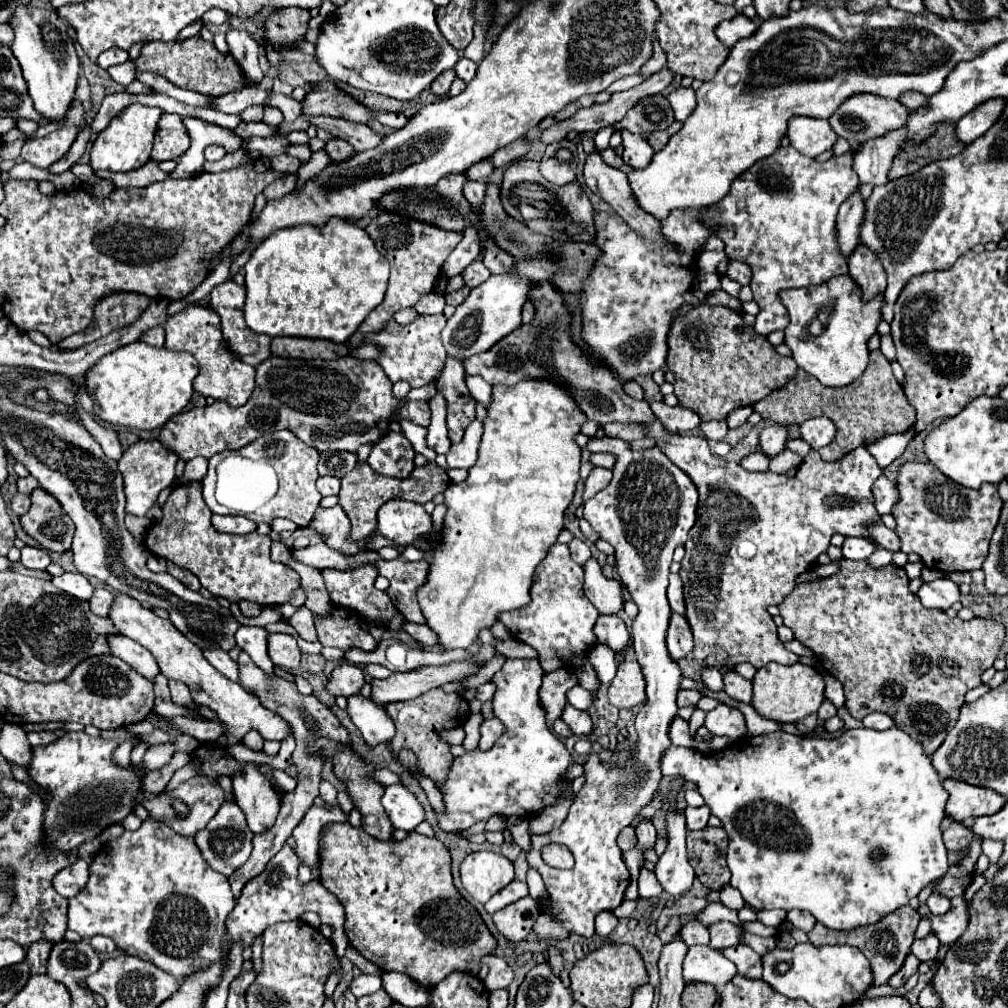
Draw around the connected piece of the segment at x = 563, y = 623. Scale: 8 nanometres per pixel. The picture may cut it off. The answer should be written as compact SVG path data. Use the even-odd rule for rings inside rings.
M555 543L549 547L549 553L541 565L531 585L531 603L525 609L505 611L499 621L511 631L517 641L531 645L539 653L539 663L545 673L559 667L569 667L573 653L587 653L595 645L593 625L599 617L599 611L589 603L583 593L583 569L577 565L567 545Z

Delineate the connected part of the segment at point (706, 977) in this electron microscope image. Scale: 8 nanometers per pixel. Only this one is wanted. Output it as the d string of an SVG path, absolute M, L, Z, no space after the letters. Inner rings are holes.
M709 945L689 947L683 961L683 979L687 983L709 983L715 989L721 989L721 985L731 981L733 975L737 975L735 965L717 949Z

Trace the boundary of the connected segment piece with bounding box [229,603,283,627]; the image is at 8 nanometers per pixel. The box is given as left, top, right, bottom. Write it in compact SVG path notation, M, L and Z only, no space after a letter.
M232 603L229 609L231 609L231 613L233 613L233 616L241 623L241 625L257 625L265 627L268 624L283 620L281 606L279 605L265 606L260 615L253 618L244 616L237 603Z

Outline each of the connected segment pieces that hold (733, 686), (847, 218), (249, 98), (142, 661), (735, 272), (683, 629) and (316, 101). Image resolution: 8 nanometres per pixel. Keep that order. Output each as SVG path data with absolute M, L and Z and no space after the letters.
M727 673L723 677L723 681L725 681L725 693L731 699L741 701L741 703L751 703L751 697L753 697L751 681L743 679L739 673Z
M853 193L841 207L837 215L837 245L839 253L847 259L859 245L859 223L865 213L865 203L859 193Z
M243 87L241 91L233 91L233 93L227 93L227 95L221 95L221 97L213 97L211 99L211 105L209 109L213 111L221 111L221 113L241 113L243 109L247 109L249 105L263 105L267 97L267 91L263 89L253 89L253 87Z
M107 635L107 643L115 657L123 659L127 665L137 669L137 673L141 673L143 677L153 679L159 673L159 667L157 667L157 661L153 659L153 655L145 647L131 641L129 637Z
M729 261L725 275L741 285L749 285L749 281L751 281L751 269L745 263L737 263L737 261Z
M679 613L671 615L669 629L667 629L667 649L673 661L687 657L693 651L693 637L687 625L687 619Z
M321 83L307 93L303 101L303 115L333 115L333 117L349 117L351 121L367 123L371 119L371 111L361 103L353 101L347 93L339 91L333 83Z

